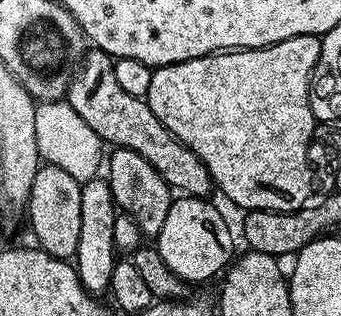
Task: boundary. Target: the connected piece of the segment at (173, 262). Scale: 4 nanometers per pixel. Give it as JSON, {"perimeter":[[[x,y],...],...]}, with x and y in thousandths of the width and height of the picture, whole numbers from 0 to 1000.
{"perimeter":[[[510,623],[490,696],[478,696],[478,722],[455,756],[455,785],[466,810],[478,810],[478,835],[557,899],[601,892],[636,864],[639,877],[686,813],[683,741],[657,684],[619,642],[598,627]]]}

